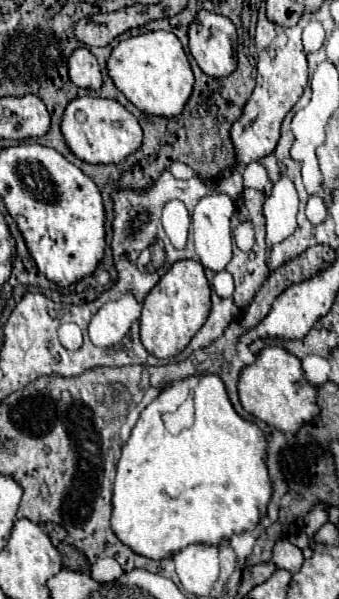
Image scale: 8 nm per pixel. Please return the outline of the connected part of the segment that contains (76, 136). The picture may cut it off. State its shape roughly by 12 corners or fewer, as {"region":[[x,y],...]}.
{"region":[[77,97],[63,113],[69,149],[93,165],[135,153],[143,131],[113,99]]}

